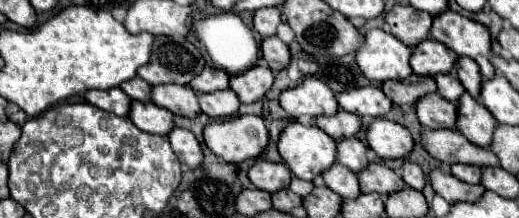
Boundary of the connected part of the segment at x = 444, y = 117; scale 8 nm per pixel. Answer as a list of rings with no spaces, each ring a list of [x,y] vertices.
[[[428,94],[416,104],[418,118],[422,126],[432,130],[456,130],[458,108],[456,104],[444,100],[440,94]]]

